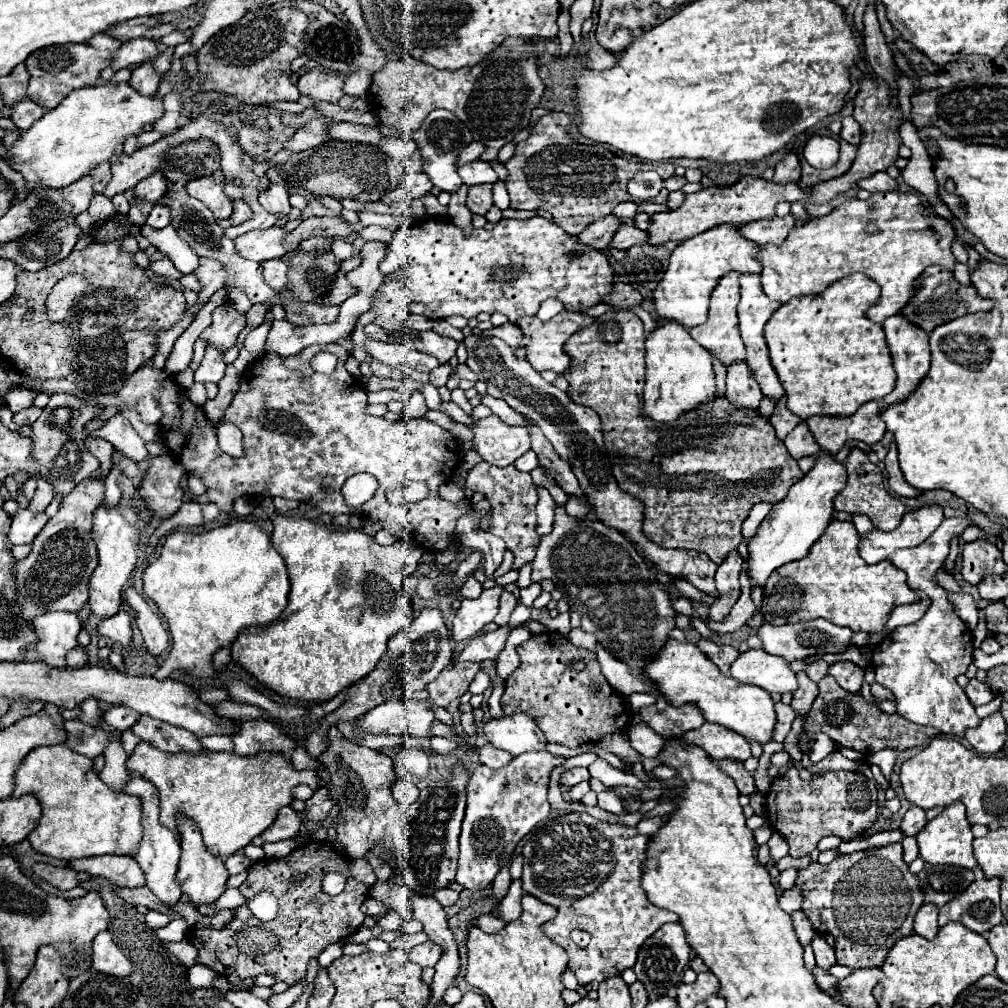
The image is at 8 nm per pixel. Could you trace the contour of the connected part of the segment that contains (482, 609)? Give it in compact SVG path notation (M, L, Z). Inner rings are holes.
M503 586L485 588L477 600L461 600L457 616L453 620L451 636L457 642L465 642L479 634L485 624L489 624L499 608L499 596L503 594Z

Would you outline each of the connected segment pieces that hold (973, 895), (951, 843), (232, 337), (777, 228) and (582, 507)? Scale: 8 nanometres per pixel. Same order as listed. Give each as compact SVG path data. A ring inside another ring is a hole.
M977 878L955 900L939 908L939 926L947 922L961 922L969 930L983 934L1003 920L999 908L1001 878Z
M953 802L947 806L939 816L935 816L931 822L925 824L925 828L917 836L919 842L919 856L929 862L929 864L953 864L961 868L975 870L977 860L973 856L973 834L971 834L971 824L965 816L965 804L963 802Z
M225 302L213 310L213 324L205 328L199 338L209 344L215 344L221 352L225 352L227 348L235 346L237 336L245 328L245 324L245 314L239 312L233 302Z
M789 214L785 218L747 222L741 226L741 230L745 236L749 236L757 244L783 244L793 226L795 226L795 218L793 214Z
M569 495L565 509L567 514L575 518L585 518L589 515L589 509L584 501L576 496Z

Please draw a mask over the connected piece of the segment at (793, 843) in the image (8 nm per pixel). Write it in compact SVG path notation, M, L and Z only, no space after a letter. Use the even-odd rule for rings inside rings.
M791 764L781 778L775 778L767 794L767 818L789 844L789 854L801 858L809 854L825 836L841 836L851 840L865 832L877 818L877 784L857 772L827 772L821 778L805 782Z

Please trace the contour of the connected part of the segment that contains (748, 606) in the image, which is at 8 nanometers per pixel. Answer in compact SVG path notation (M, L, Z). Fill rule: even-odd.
M747 570L741 572L739 576L739 582L741 582L741 598L737 600L737 604L731 608L729 616L725 622L707 622L707 626L715 632L721 632L721 634L727 634L727 632L735 632L735 630L741 630L743 626L749 624L749 620L755 616L757 608L749 596L751 592L751 584L749 584L749 576L747 576Z

